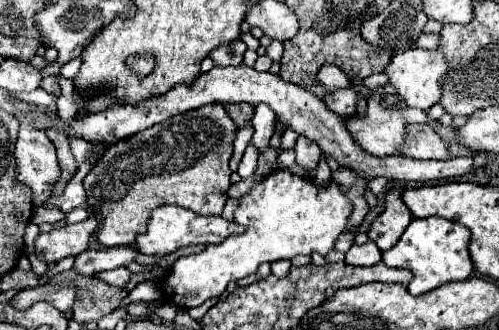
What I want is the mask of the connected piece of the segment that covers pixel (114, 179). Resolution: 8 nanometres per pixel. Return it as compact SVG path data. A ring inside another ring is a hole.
M206 104L202 108L170 116L168 120L134 134L132 138L120 140L116 144L110 144L102 158L94 164L94 168L84 178L84 188L88 196L88 204L98 208L102 226L96 232L96 238L100 244L112 248L112 246L134 246L136 236L146 230L146 224L150 220L150 212L158 206L174 204L188 208L198 214L222 214L222 208L228 200L228 188L230 188L230 158L234 150L234 138L238 134L238 128L226 108L222 104Z

